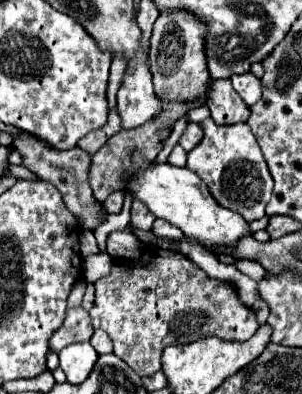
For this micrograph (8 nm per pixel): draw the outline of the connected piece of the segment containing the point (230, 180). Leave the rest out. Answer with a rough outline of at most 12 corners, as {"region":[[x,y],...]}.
{"region":[[211,117],[187,167],[245,221],[265,217],[273,177],[247,123]]}

